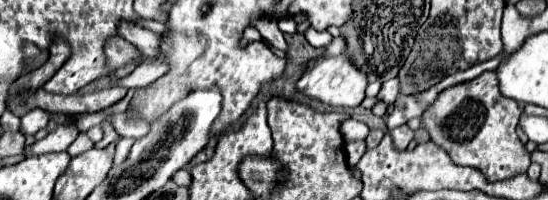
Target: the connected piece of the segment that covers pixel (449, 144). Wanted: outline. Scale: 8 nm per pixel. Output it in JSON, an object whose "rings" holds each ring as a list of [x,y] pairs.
{"rings":[[[487,71],[469,83],[457,83],[457,87],[447,87],[441,91],[433,107],[421,115],[421,123],[431,141],[445,149],[455,163],[477,167],[487,175],[489,181],[499,181],[515,173],[523,173],[529,167],[529,153],[515,133],[519,117],[519,103],[501,95],[497,75]]]}

